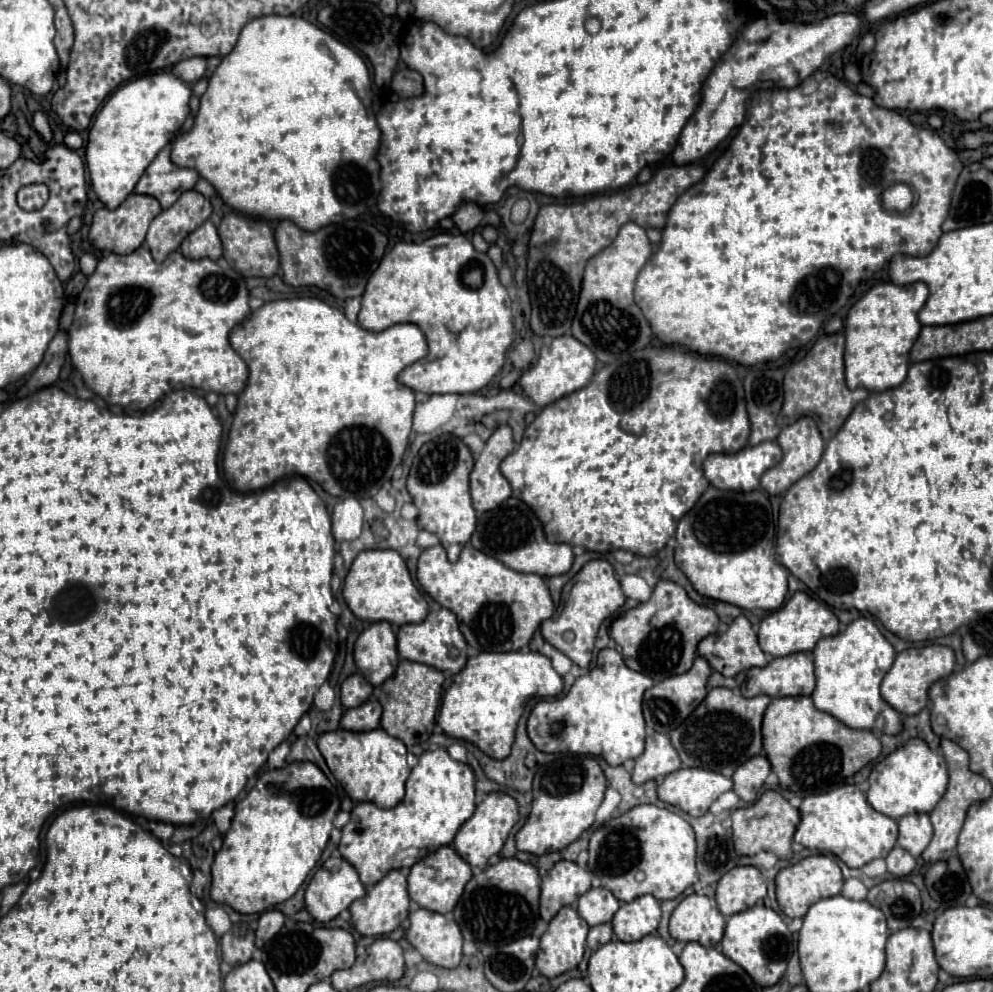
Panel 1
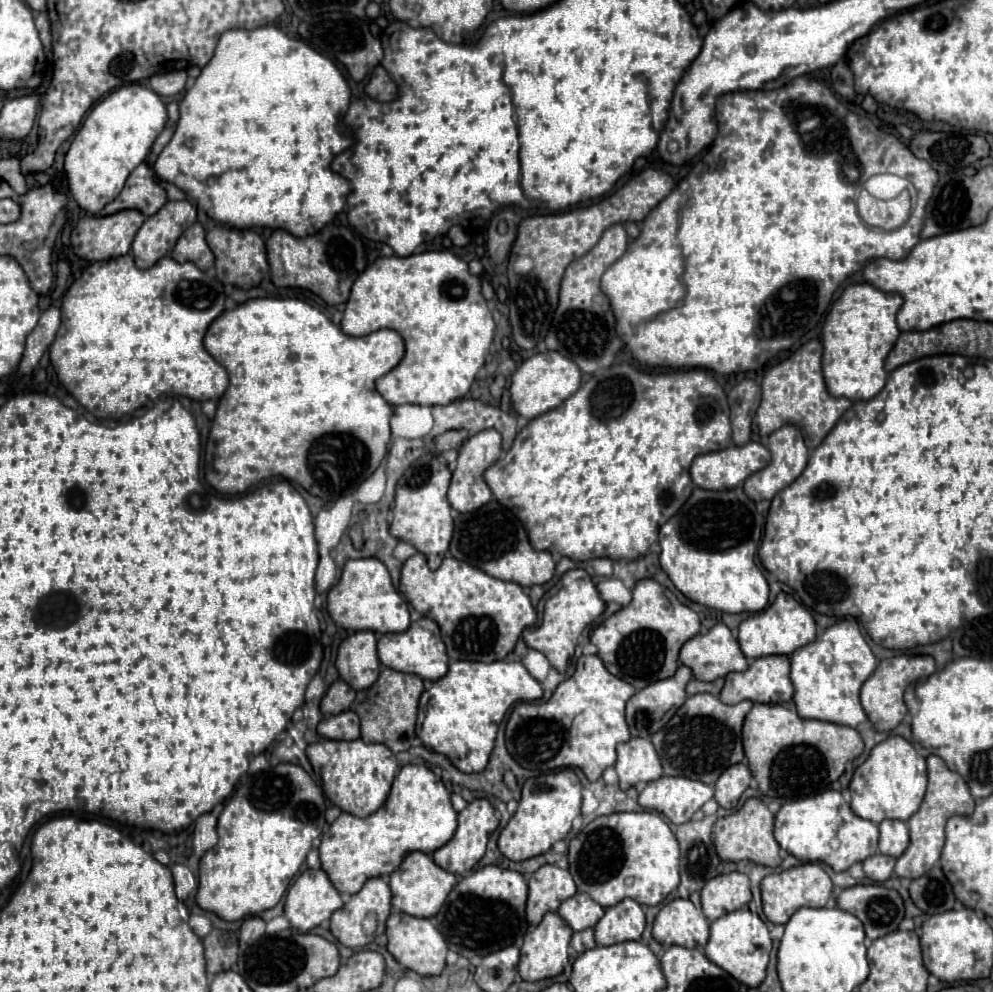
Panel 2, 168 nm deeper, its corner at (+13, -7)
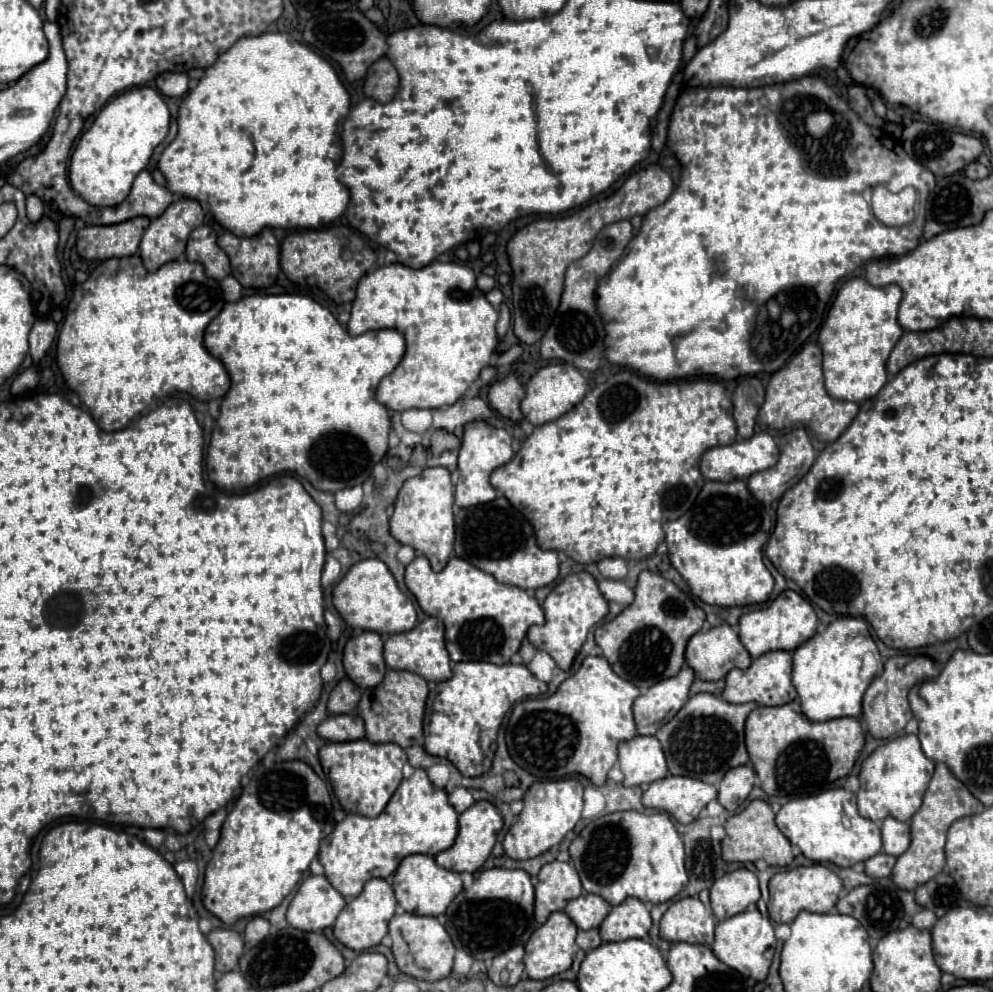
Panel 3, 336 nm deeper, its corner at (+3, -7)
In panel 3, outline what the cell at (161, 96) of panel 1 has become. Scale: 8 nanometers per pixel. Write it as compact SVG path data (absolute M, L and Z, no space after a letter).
M132 88L112 98L74 148L68 168L72 190L92 206L116 206L124 202L136 174L146 168L154 148L166 138L168 124L168 106L154 88Z

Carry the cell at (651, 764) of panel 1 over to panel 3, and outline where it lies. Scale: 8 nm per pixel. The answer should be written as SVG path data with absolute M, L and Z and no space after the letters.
M634 736L632 740L624 740L618 744L618 762L620 770L624 774L624 786L640 786L640 784L650 784L654 780L660 780L668 774L666 768L666 758L660 748L660 742L656 736Z

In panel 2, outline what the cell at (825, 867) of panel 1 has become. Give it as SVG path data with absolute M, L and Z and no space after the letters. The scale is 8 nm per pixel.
M812 862L782 870L778 874L770 874L762 880L762 906L764 906L766 918L772 924L786 924L790 916L802 906L810 906L810 908L826 906L830 894L832 894L830 876L824 872L820 864L812 864Z

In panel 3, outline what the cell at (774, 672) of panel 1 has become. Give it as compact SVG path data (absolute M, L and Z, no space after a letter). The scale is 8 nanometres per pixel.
M774 650L758 656L752 660L750 668L740 670L732 668L726 674L726 688L722 692L722 698L732 704L744 704L744 702L756 702L760 706L782 706L792 700L796 700L796 688L792 686L792 654L786 650Z

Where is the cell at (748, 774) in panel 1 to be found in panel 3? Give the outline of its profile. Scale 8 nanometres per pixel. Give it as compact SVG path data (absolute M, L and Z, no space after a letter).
M742 764L742 766L728 770L718 788L718 802L728 812L734 812L748 798L750 790L754 786L754 780L756 780L756 774L750 764Z

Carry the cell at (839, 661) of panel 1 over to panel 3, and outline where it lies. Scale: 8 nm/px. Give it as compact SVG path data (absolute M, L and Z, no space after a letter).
M856 616L836 618L824 632L814 634L792 652L792 684L800 696L802 712L810 720L824 722L842 716L860 716L862 696L870 684L860 680L862 656L866 652L878 654L878 648L868 632L866 620Z

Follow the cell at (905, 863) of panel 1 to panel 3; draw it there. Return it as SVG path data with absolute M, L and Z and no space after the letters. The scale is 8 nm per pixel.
M880 852L864 862L864 868L866 868L864 872L870 878L886 878L886 876L890 876L894 864L896 864L896 856L888 856L888 854Z

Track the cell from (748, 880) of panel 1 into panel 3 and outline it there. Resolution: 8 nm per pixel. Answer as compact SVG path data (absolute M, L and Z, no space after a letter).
M738 868L734 872L724 874L710 888L712 912L718 920L726 920L734 914L740 914L758 900L760 900L758 878L754 872L746 868Z

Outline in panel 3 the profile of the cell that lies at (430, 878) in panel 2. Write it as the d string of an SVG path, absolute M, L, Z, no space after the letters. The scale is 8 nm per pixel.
M412 854L412 856L406 856L398 864L398 868L394 872L392 888L394 888L398 904L406 912L414 912L420 916L440 916L446 912L448 904L462 892L462 880L460 880L458 872L438 866L434 862L434 858L424 856L424 854Z

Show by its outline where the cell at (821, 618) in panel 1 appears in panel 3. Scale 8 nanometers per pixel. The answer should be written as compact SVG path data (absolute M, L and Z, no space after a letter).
M784 590L768 606L742 614L738 620L738 626L740 626L740 632L738 632L740 642L750 652L752 658L758 658L770 650L794 650L794 648L798 648L802 642L806 642L808 638L812 638L816 634L818 618L816 618L816 612L808 600L804 600L794 590Z

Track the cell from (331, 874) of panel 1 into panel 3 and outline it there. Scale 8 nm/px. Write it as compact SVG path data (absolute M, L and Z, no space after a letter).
M308 876L292 898L286 920L302 932L318 932L334 924L346 900L332 888L326 876Z

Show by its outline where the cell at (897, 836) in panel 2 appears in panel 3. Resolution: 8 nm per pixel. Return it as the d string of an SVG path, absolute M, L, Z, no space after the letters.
M886 818L882 822L882 848L886 854L900 856L910 846L910 826L896 818Z

